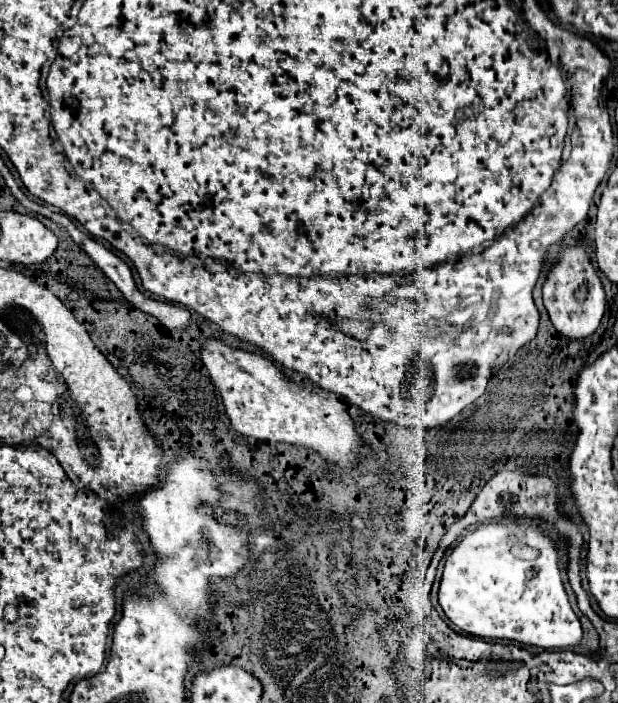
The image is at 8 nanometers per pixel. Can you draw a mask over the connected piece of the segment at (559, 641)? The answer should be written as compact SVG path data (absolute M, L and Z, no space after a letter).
M502 517L498 521L482 523L474 531L466 533L446 557L438 599L446 617L468 635L536 645L545 650L576 647L582 639L580 621L572 611L568 595L564 591L558 545L538 525L532 525L530 519Z

